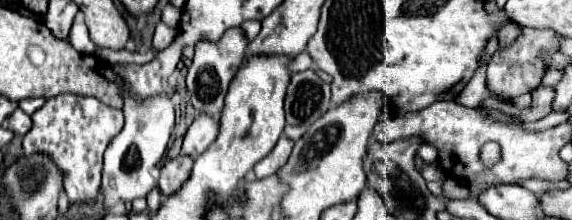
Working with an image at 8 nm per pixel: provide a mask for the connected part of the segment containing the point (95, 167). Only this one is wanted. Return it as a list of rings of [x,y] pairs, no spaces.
[[[62,94],[48,98],[46,104],[32,114],[32,122],[32,130],[24,136],[24,154],[44,154],[58,166],[70,202],[94,200],[102,182],[102,156],[124,126],[122,110],[110,108],[90,96]]]

